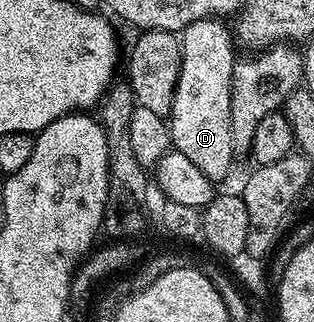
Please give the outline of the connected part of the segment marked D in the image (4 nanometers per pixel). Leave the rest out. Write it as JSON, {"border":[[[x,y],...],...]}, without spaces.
{"border":[[[209,18],[199,20],[185,28],[180,39],[180,49],[182,50],[182,62],[180,63],[180,73],[178,82],[174,90],[174,102],[172,103],[172,114],[170,117],[170,127],[172,130],[172,148],[175,151],[186,154],[206,178],[213,182],[220,182],[228,176],[228,171],[232,168],[232,160],[236,156],[236,151],[230,138],[230,94],[232,93],[232,75],[234,66],[238,59],[237,53],[232,53],[234,48],[234,36],[223,19]]]}

